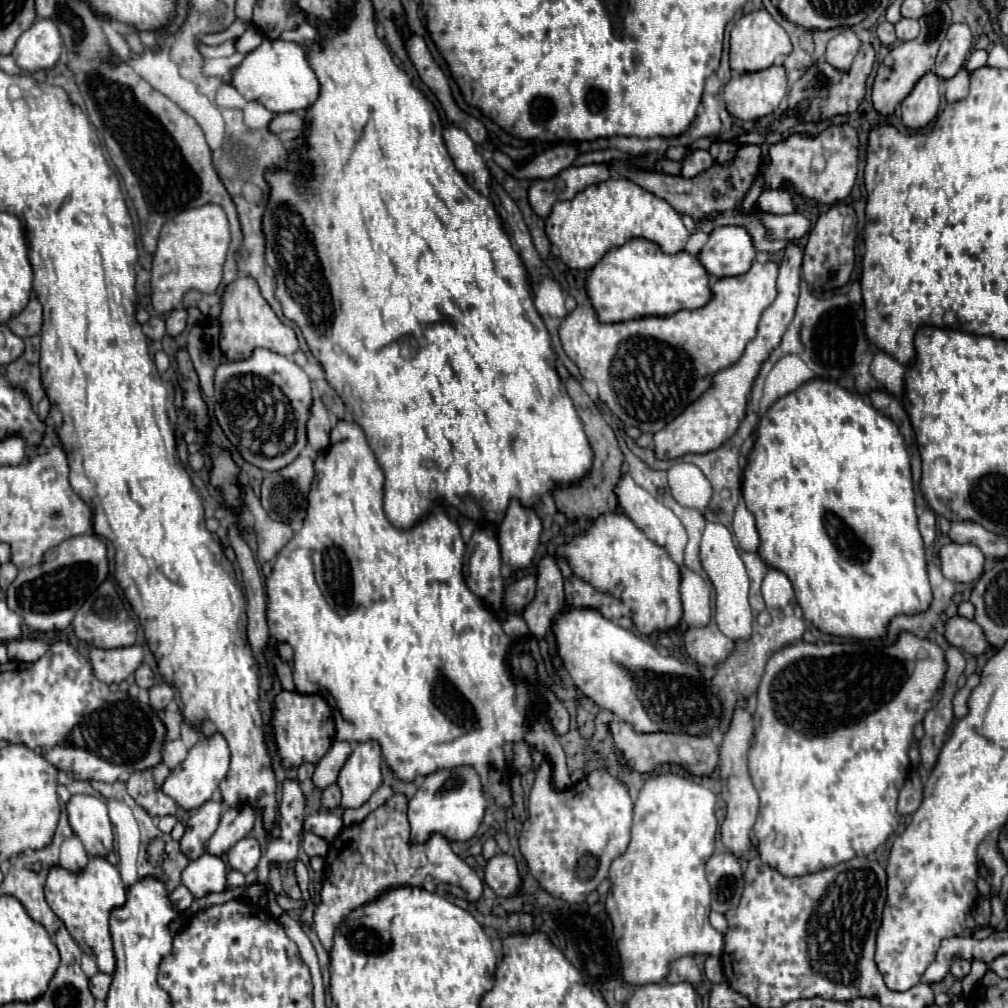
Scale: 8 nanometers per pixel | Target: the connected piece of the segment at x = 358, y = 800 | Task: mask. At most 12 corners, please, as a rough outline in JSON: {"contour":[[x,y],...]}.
{"contour":[[378,742],[354,748],[338,776],[342,808],[384,782]]}

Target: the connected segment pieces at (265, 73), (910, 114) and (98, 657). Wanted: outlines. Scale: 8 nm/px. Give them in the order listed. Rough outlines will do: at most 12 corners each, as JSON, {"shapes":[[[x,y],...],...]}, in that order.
{"shapes":[[[264,40],[230,84],[270,112],[306,110],[318,80],[304,46]],[[924,74],[902,100],[906,128],[932,122],[940,106],[940,78]],[[142,646],[90,648],[94,674],[120,684],[144,662]]]}

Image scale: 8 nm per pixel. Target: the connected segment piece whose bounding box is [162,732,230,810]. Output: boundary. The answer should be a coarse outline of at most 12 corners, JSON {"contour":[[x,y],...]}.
{"contour":[[218,732],[196,742],[162,792],[186,810],[208,802],[228,772]]}

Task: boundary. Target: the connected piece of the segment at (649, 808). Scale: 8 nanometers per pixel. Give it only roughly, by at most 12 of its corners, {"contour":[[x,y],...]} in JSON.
{"contour":[[650,776],[606,898],[622,976],[722,954],[712,790]]}

